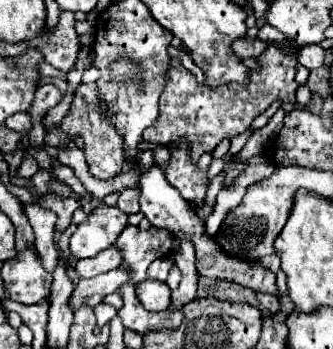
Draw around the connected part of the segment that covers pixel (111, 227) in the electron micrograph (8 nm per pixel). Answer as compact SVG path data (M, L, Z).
M96 207L92 213L78 225L76 233L70 237L70 251L76 259L94 257L100 251L116 243L116 237L128 225L128 215L118 207Z

